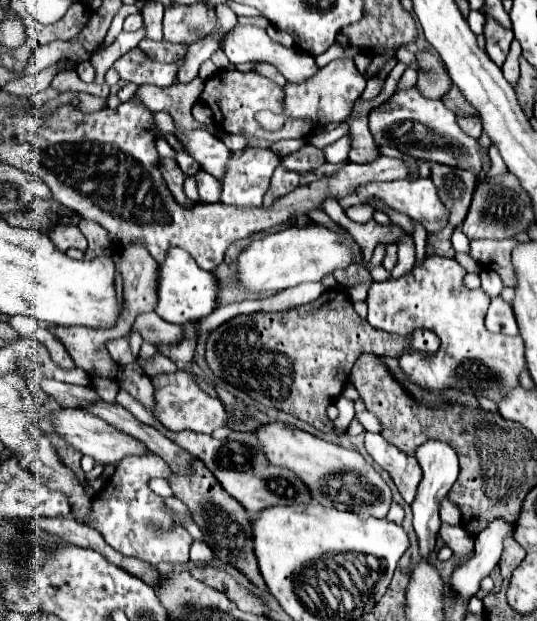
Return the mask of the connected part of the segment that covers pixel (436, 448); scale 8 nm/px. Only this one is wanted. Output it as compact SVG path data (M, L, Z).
M426 441L424 445L420 445L414 453L418 465L422 467L424 479L420 483L416 501L412 503L412 511L414 511L414 529L418 535L418 543L420 543L420 551L424 557L428 557L430 551L434 551L434 533L440 529L440 517L438 517L438 507L440 501L448 495L450 487L454 485L456 477L458 477L458 455L454 453L454 449L448 443L442 441Z

